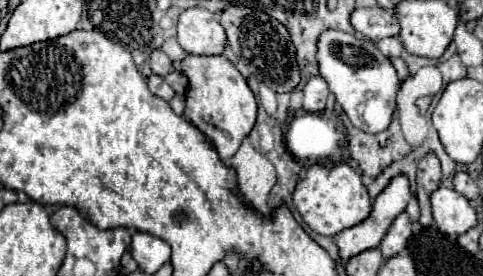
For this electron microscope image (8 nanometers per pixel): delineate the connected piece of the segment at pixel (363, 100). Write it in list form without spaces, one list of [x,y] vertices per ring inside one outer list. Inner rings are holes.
[[[326,29],[318,37],[318,71],[326,79],[336,101],[342,105],[344,113],[354,127],[366,133],[380,133],[388,127],[392,119],[392,109],[396,105],[396,87],[400,79],[388,59],[376,49],[370,39],[358,39],[356,35]]]

